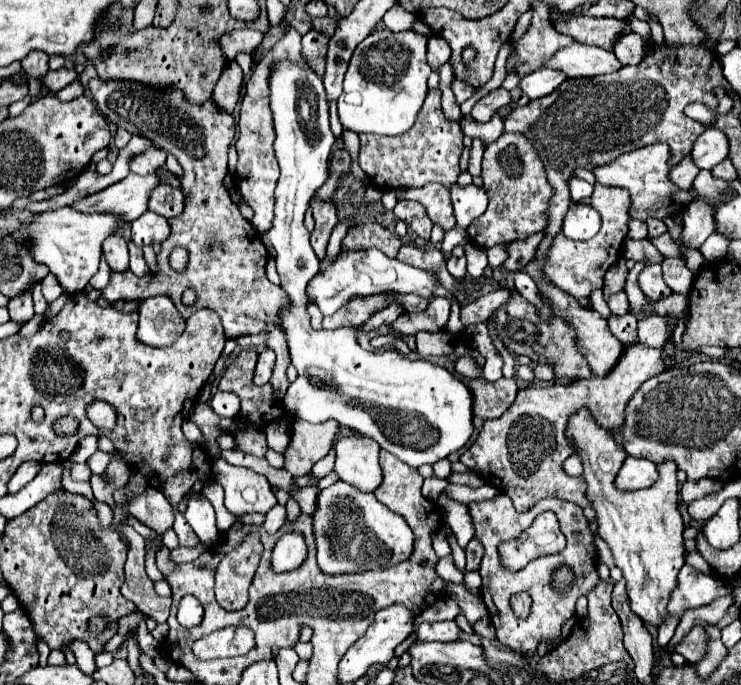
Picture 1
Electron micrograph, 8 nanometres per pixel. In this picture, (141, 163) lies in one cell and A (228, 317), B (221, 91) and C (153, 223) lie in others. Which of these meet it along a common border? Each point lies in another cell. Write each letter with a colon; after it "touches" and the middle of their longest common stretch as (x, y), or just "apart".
A: touches (160, 149)
B: apart
C: apart

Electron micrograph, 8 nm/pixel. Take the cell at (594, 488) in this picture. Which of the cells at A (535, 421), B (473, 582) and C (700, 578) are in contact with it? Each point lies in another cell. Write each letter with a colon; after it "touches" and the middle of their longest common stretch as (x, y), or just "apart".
A: touches (592, 418)
B: apart
C: touches (669, 595)

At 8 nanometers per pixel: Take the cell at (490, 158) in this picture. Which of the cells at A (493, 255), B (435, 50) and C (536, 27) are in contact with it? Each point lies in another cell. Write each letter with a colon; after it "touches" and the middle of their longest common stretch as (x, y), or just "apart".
A: touches (497, 244)
B: apart
C: apart

